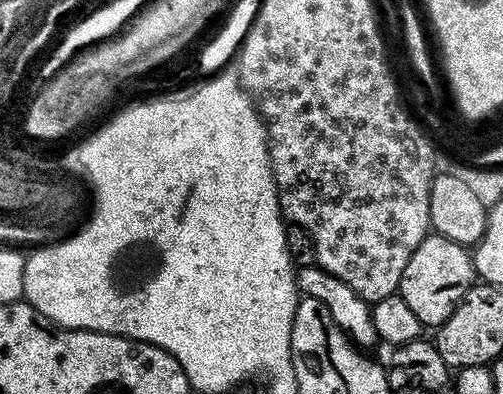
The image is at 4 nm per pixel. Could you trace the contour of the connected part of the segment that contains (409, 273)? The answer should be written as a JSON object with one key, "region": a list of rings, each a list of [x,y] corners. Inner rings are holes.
{"region":[[[431,234],[412,250],[412,258],[408,258],[408,266],[404,266],[404,274],[400,278],[397,295],[408,302],[408,306],[416,313],[416,318],[427,329],[437,329],[456,310],[456,306],[468,294],[468,290],[476,282],[474,257],[471,249],[464,244],[452,242],[452,238],[444,238]]]}

